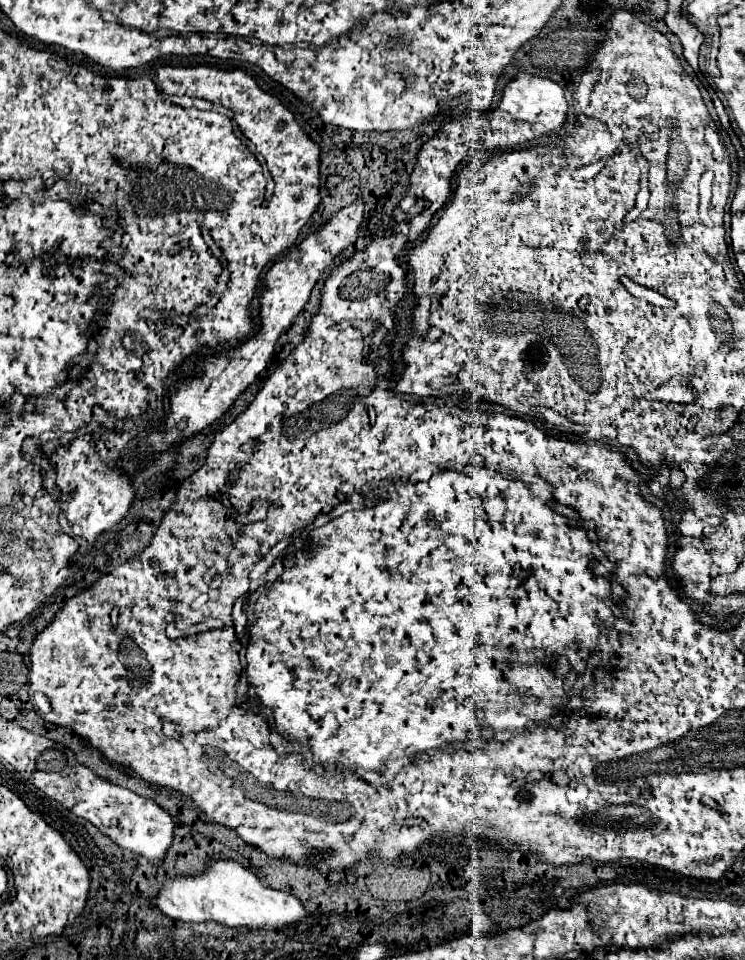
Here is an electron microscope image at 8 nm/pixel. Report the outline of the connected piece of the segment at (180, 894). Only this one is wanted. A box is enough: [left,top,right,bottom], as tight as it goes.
[153,859,307,927]

